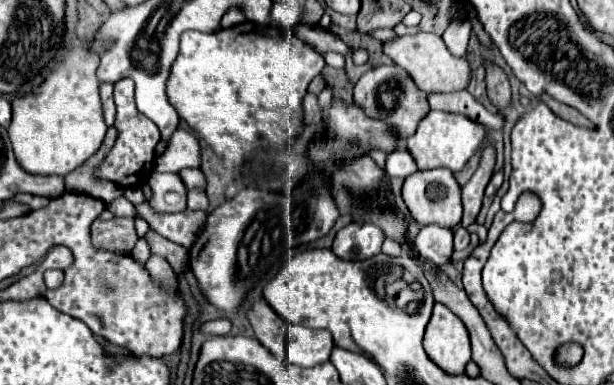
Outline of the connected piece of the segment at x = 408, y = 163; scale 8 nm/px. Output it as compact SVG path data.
M397 147L395 151L387 153L387 161L385 161L385 173L389 177L409 177L411 173L417 171L417 165L411 157L411 153L403 147Z

